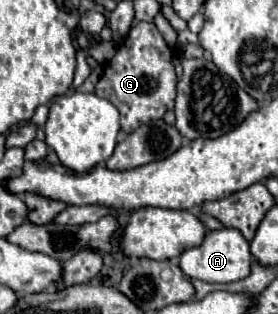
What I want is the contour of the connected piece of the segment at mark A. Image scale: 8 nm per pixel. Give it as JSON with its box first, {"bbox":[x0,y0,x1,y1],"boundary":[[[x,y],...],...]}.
{"bbox":[179,228,251,282],"boundary":[[[221,228],[205,234],[205,240],[197,248],[189,248],[179,258],[179,268],[189,278],[199,278],[205,282],[235,282],[249,274],[251,252],[249,242],[235,228]]]}

